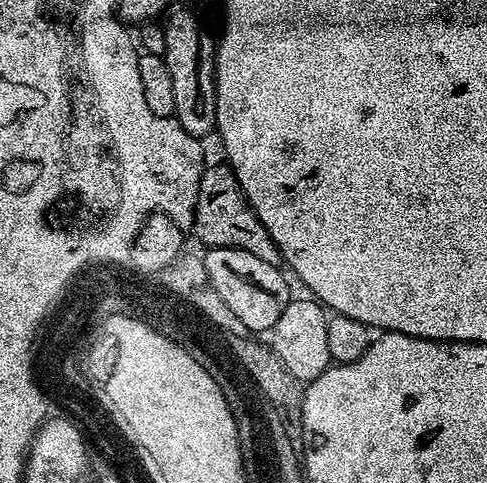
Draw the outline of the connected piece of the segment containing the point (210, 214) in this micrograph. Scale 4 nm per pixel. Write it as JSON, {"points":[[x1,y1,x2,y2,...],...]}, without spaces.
{"points":[[210,163,199,178,199,198,195,198,195,218,191,233,198,245,205,244,210,248,238,248,247,250,247,254,255,254,268,264,280,265,282,263,279,246,267,234,267,226,259,222,259,218,253,213,249,203,245,201,243,190,235,178,233,169,228,163]]}

